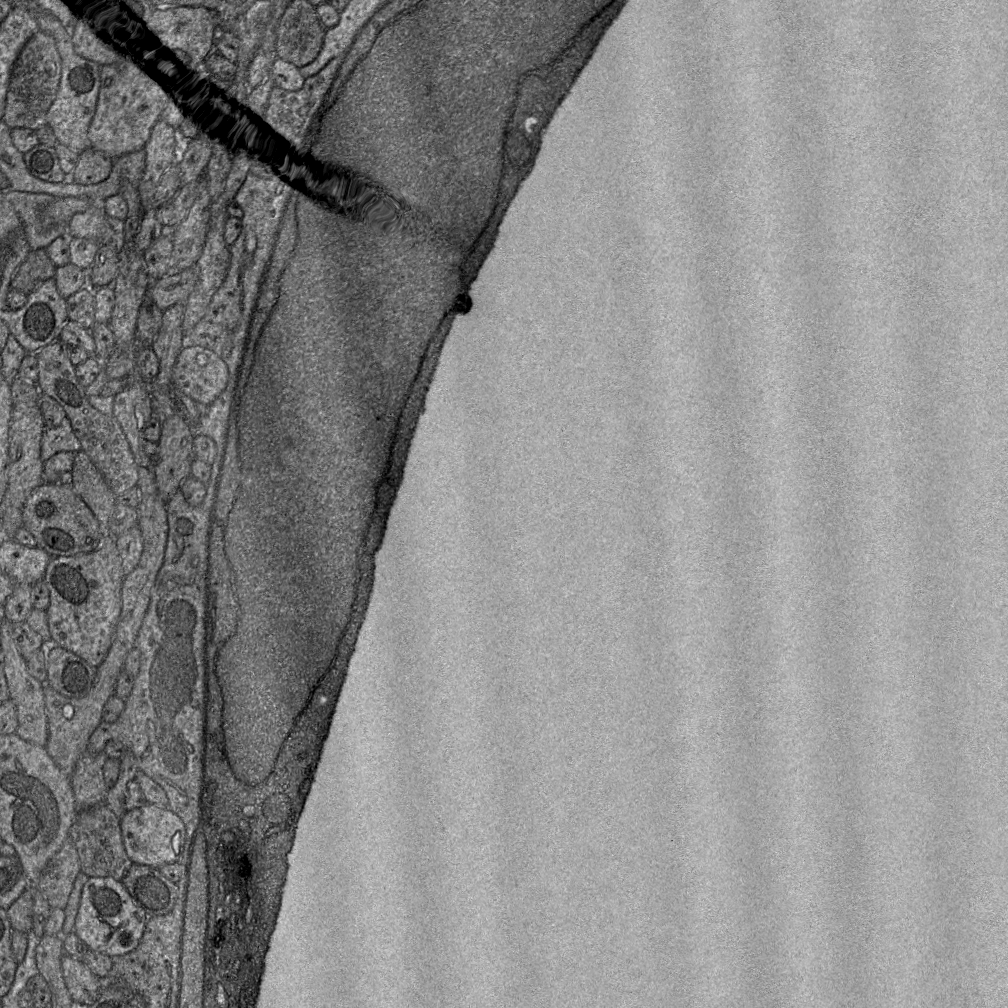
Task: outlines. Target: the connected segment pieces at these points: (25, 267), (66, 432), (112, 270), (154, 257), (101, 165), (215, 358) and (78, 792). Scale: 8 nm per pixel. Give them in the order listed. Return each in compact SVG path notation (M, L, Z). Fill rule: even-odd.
M44 248L30 250L11 280L11 289L29 294L44 281L54 278L57 267Z
M65 416L57 427L46 428L41 439L41 460L46 462L58 452L82 451L81 444L73 432L70 419Z
M100 244L91 266L87 286L101 288L111 285L118 274L120 261L120 252L108 245Z
M166 231L144 253L151 280L156 281L173 270L173 249L174 245L170 231Z
M92 147L84 149L69 179L77 184L91 185L105 180L111 173L114 159Z
M185 344L174 365L171 385L172 390L210 405L225 390L228 379L227 364L216 353Z
M87 751L83 752L78 758L70 776L73 795L78 811L79 809L87 809L105 803L108 788L103 777L103 764L106 758L108 757L105 757L103 753L94 754Z

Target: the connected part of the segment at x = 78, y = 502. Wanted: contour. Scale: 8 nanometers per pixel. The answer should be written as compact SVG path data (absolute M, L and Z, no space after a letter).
M44 482L34 488L24 504L23 527L35 537L37 547L52 557L87 554L104 541L99 521L70 483Z

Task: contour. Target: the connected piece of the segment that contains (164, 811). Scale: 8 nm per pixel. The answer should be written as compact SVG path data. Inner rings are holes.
M146 803L128 810L120 817L122 842L132 863L154 868L178 862L185 843L185 826L167 806Z

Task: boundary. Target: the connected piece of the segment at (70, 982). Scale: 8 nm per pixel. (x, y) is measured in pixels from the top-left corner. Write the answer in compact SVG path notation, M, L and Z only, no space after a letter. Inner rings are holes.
M64 953L61 968L67 990L77 1007L88 1007L102 990L102 979L95 976L82 962Z

